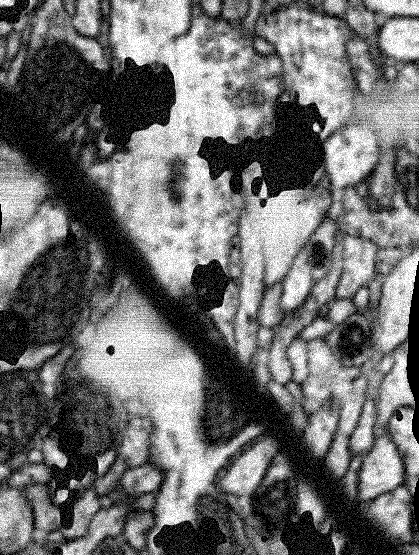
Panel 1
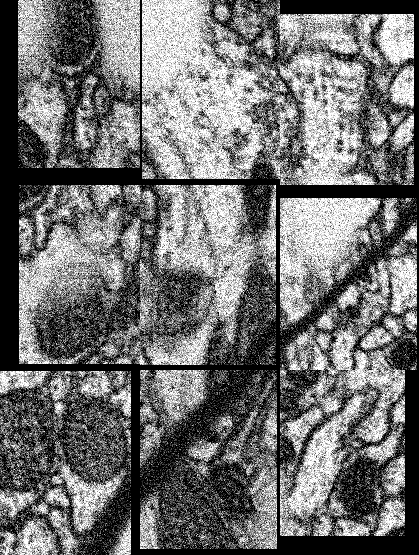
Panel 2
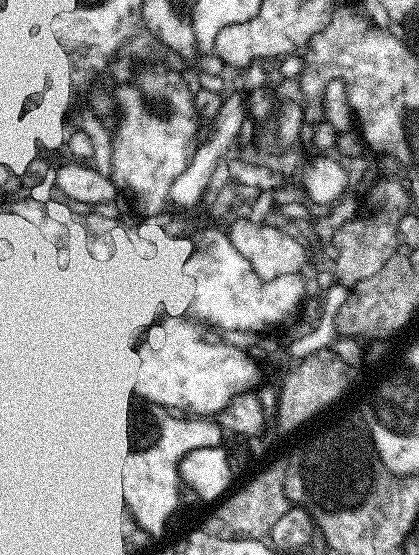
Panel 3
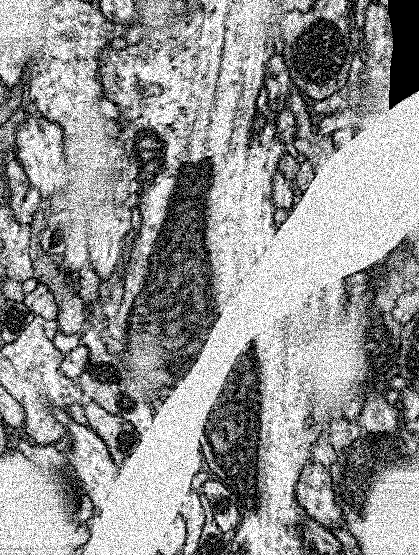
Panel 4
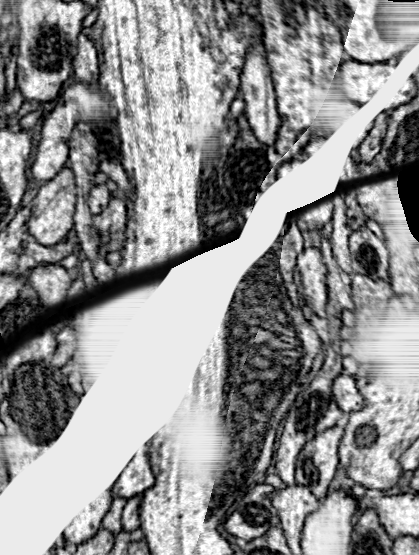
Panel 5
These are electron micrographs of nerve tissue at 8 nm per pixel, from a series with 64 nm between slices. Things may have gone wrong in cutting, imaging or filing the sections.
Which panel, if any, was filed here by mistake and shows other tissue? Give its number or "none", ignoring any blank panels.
3

